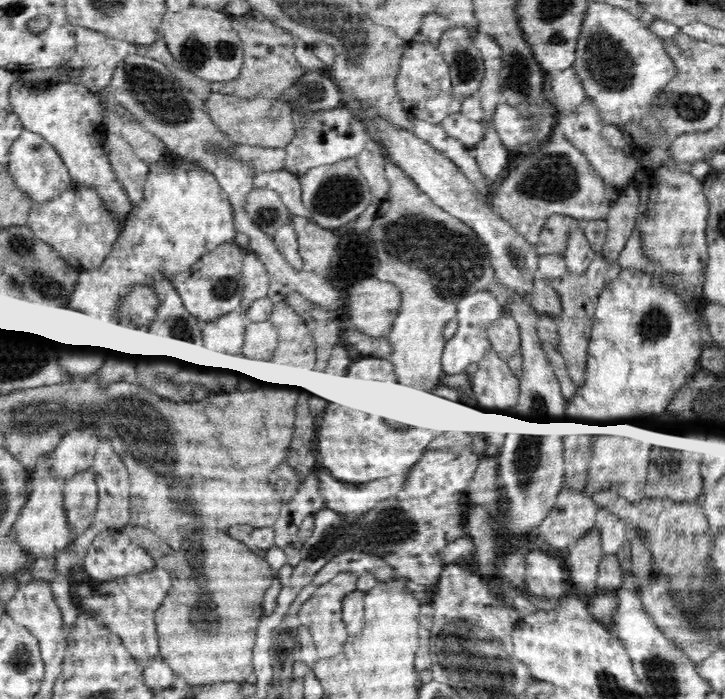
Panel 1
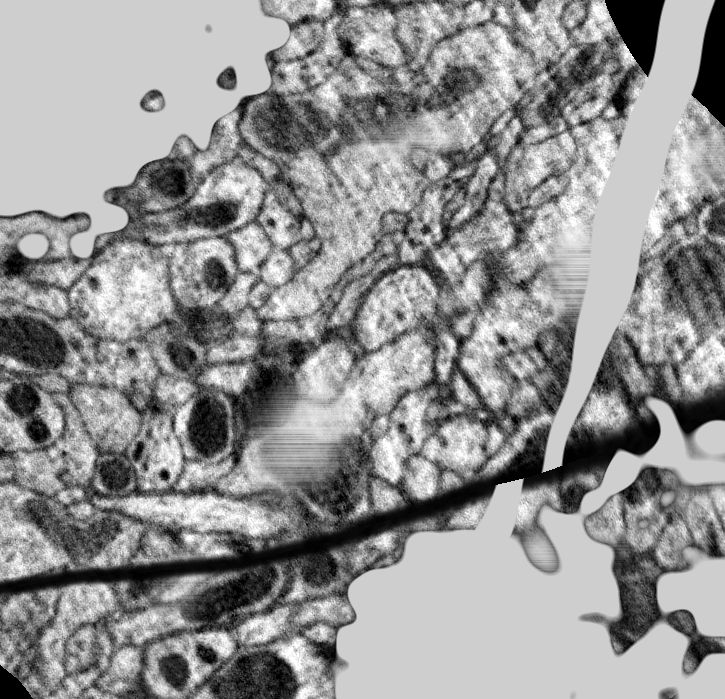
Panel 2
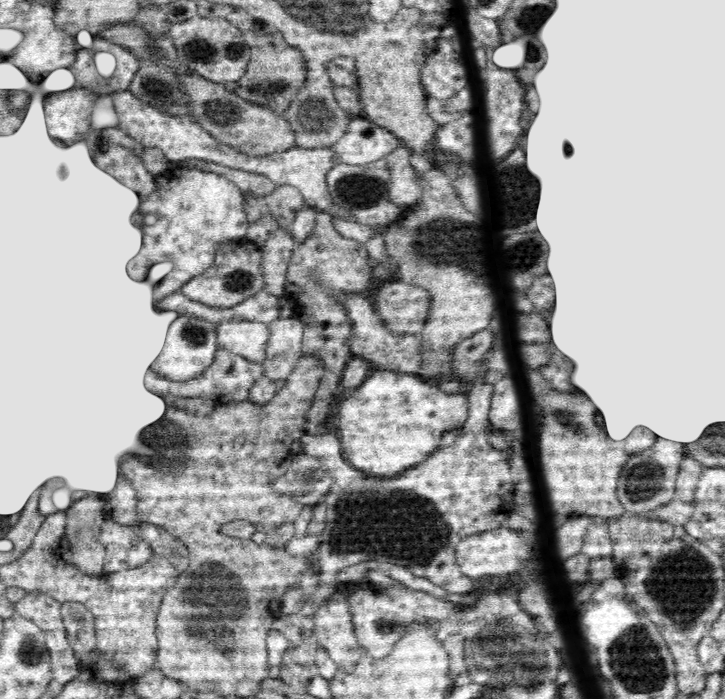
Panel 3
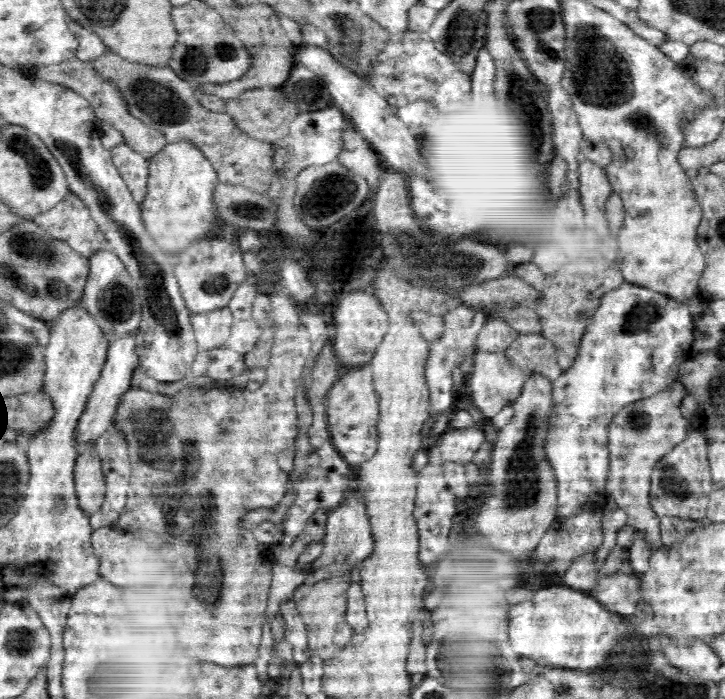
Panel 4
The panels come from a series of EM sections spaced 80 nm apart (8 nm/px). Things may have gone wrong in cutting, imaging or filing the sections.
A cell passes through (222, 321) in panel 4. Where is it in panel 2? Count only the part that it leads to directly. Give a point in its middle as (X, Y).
(253, 247)

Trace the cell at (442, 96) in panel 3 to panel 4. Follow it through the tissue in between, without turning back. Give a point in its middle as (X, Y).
(410, 69)

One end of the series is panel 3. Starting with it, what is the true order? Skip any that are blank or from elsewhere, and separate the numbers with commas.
3, 1, 2, 4

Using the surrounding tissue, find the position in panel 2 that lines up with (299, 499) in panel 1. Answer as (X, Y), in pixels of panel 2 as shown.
(420, 220)

